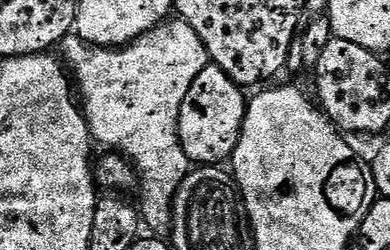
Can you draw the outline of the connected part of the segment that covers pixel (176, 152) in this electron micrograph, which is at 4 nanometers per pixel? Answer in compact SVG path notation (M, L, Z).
M168 19L130 45L88 45L79 36L69 35L61 42L62 49L92 138L98 144L100 141L104 150L128 158L141 178L142 224L148 225L152 234L170 234L175 196L193 167L181 147L179 116L193 79L209 63L201 35L187 21Z

